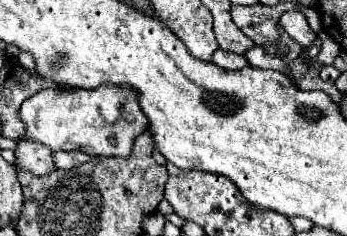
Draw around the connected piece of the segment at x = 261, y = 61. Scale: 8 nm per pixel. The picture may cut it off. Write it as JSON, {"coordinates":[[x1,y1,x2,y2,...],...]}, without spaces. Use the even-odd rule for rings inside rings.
{"coordinates":[[253,45,249,49,249,53,245,53,247,61,251,67,257,67,257,69,275,69,275,71,285,71,285,61,279,59,279,57,271,57,267,55,259,45]]}

